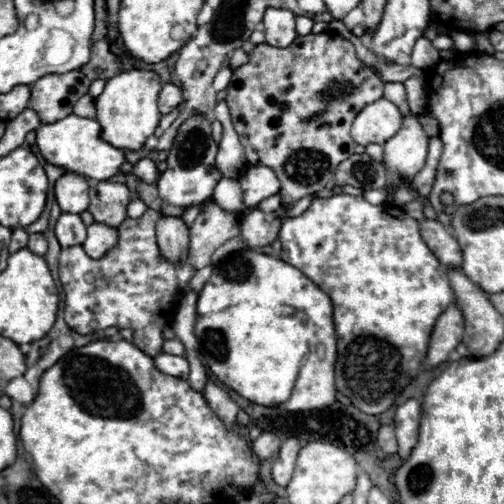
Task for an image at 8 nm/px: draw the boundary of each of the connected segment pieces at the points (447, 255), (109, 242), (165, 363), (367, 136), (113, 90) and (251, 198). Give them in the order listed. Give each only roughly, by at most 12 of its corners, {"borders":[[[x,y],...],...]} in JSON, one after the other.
{"borders":[[[422,220],[420,234],[436,258],[460,266],[456,238],[438,222]],[[90,224],[82,244],[90,258],[102,258],[116,244],[116,228]],[[158,354],[154,364],[160,372],[188,378],[184,356]],[[380,98],[352,124],[354,142],[384,144],[402,124],[396,104]],[[130,70],[96,98],[102,140],[140,150],[158,126],[160,78]],[[248,166],[238,182],[252,208],[280,192],[268,166]]]}

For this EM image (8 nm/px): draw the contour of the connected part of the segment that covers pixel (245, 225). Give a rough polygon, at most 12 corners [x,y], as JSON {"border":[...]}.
{"border":[[290,206],[276,212],[254,208],[240,224],[248,248],[278,238]]}

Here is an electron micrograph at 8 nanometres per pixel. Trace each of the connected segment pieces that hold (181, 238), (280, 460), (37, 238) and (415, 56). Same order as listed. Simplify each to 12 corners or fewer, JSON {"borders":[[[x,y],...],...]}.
{"borders":[[[162,216],[156,232],[160,252],[172,262],[188,254],[188,226]],[[296,438],[284,440],[274,464],[272,478],[288,486],[300,444]],[[32,234],[28,250],[44,256],[48,250],[42,234]],[[426,36],[418,38],[412,66],[428,70],[440,60]]]}

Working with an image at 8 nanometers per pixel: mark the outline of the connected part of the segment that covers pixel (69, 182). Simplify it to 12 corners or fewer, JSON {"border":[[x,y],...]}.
{"border":[[66,172],[56,180],[62,212],[88,208],[88,182]]}

